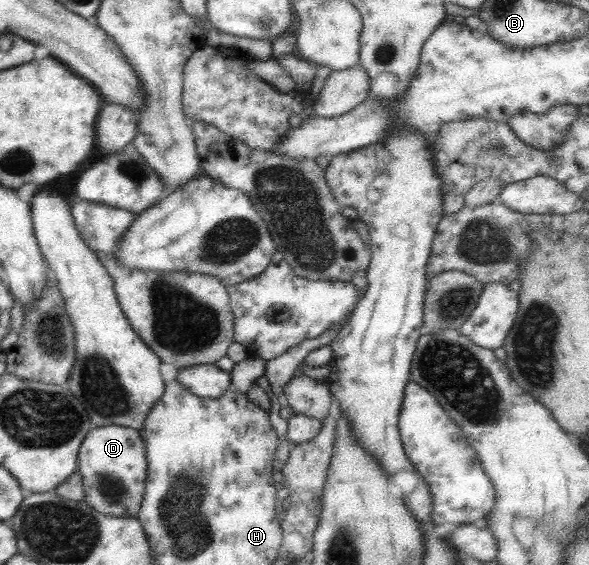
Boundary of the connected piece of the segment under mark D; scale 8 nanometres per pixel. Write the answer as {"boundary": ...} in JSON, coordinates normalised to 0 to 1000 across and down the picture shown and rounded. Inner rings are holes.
{"boundary":[[[182,752],[148,765],[129,804],[129,835],[139,848],[139,885],[148,896],[182,913],[229,917],[248,848],[243,784],[234,761],[209,752]]]}

